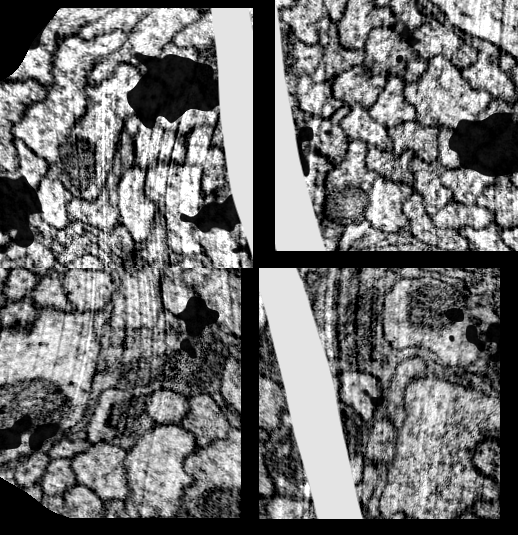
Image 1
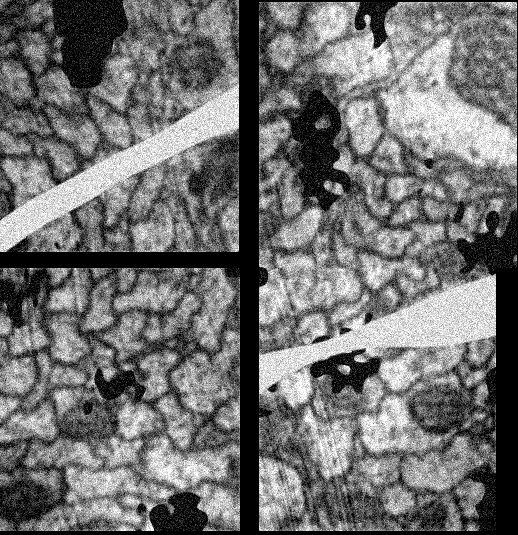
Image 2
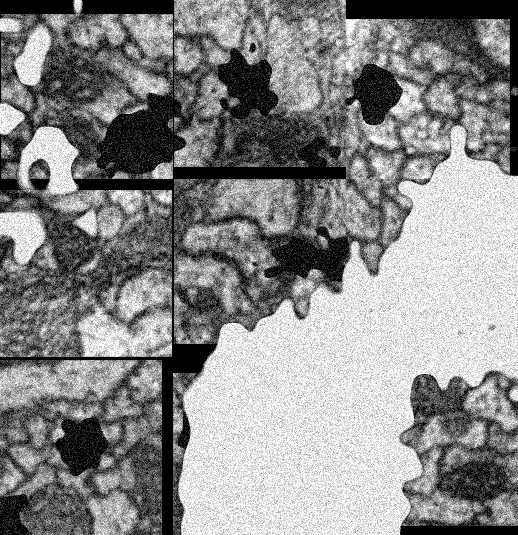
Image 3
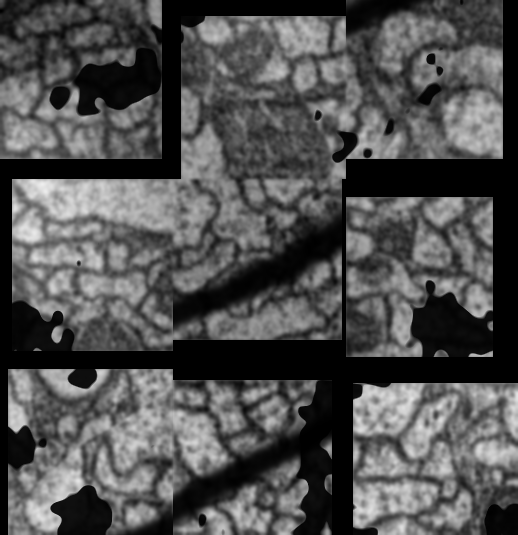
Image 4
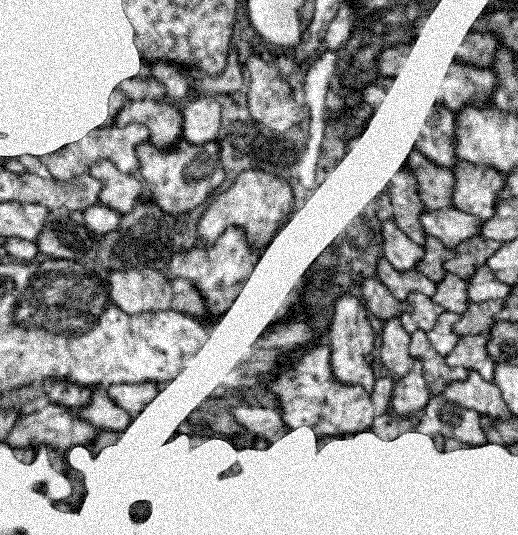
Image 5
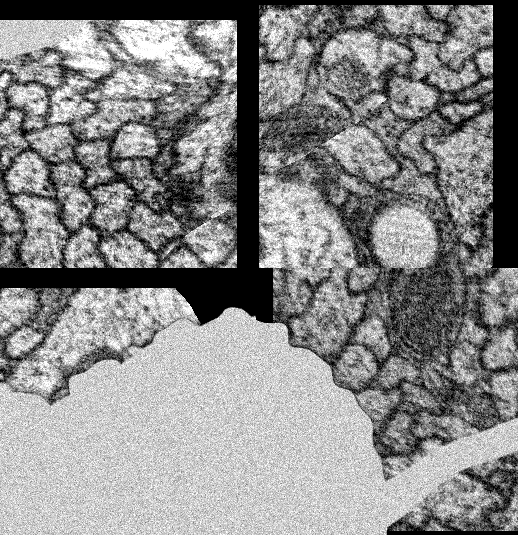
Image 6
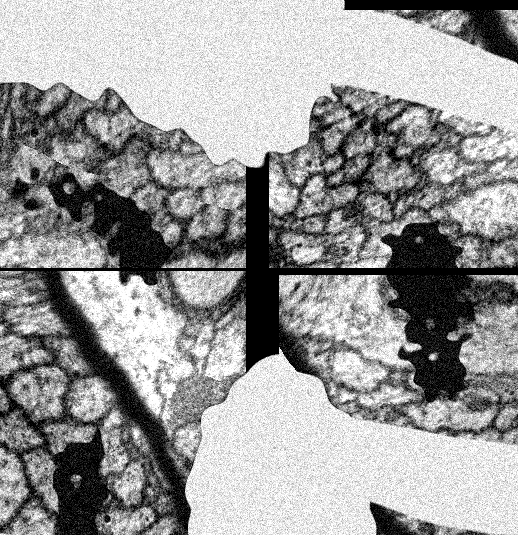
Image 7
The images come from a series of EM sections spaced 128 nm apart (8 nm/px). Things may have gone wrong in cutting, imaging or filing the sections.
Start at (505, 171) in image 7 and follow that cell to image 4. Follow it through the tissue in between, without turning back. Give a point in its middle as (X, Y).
(375, 467)

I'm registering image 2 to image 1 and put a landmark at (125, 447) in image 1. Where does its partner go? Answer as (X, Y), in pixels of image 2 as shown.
(448, 503)

